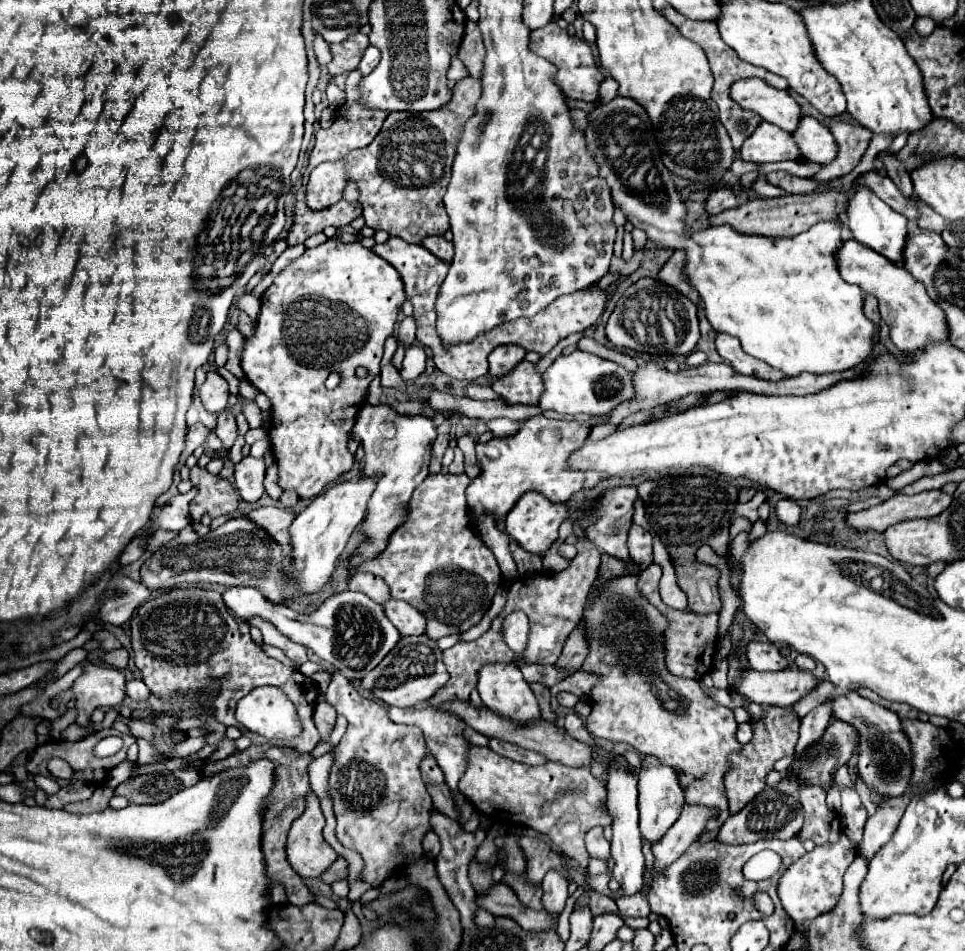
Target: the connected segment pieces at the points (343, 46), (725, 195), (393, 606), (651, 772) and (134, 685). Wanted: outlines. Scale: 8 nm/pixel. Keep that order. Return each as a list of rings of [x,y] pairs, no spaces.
[[[361,32],[347,36],[339,44],[331,44],[329,48],[331,48],[331,54],[333,54],[333,60],[327,64],[329,76],[347,74],[347,72],[355,70],[359,60],[363,58],[363,52],[367,50],[367,46],[369,46],[369,38]]]
[[[723,188],[723,190],[713,192],[713,194],[707,198],[705,210],[707,210],[709,214],[719,214],[719,212],[723,212],[723,210],[727,210],[727,208],[735,208],[735,206],[739,206],[737,196],[735,196],[731,190]]]
[[[387,600],[383,604],[385,616],[391,620],[391,624],[403,634],[423,634],[425,632],[425,620],[423,616],[417,612],[417,608],[411,608],[407,602],[399,602],[399,600]]]
[[[645,756],[639,770],[639,828],[647,842],[657,842],[681,816],[685,806],[683,790],[675,780],[675,772],[655,756]]]
[[[129,680],[129,682],[127,682],[127,696],[129,696],[131,700],[141,702],[141,700],[149,700],[151,692],[149,692],[149,688],[143,684],[143,680]]]

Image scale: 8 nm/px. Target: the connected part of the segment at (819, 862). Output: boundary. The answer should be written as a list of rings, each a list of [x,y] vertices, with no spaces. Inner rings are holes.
[[[843,836],[839,844],[827,844],[827,846],[815,846],[815,850],[807,852],[803,858],[799,858],[779,880],[779,898],[787,914],[799,922],[799,920],[813,920],[821,916],[823,912],[829,912],[837,902],[843,891],[843,876],[849,868],[849,864],[855,860],[857,848],[855,844]]]

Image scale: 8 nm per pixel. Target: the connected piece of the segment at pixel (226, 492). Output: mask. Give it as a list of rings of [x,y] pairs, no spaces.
[[[193,466],[191,482],[199,488],[199,494],[189,504],[189,514],[191,514],[193,522],[199,522],[203,518],[203,514],[217,518],[221,514],[229,514],[229,512],[237,510],[239,496],[225,478],[209,474],[207,468]]]

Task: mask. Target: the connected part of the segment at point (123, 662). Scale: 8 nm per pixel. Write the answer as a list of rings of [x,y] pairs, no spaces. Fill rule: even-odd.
[[[121,647],[105,653],[104,662],[116,669],[126,668],[128,665],[129,653],[126,648]]]

